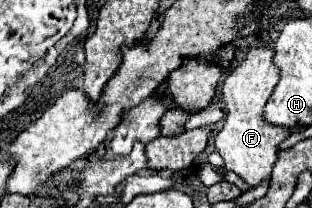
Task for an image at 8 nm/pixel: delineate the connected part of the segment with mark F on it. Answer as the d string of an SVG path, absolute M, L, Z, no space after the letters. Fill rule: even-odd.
M263 42L249 50L243 64L229 72L223 82L223 104L227 112L221 132L215 136L215 148L223 156L225 168L243 178L251 188L271 178L271 168L279 154L277 146L291 134L281 126L267 124L263 118L263 108L277 82L279 72L277 66L273 64L273 50L267 48Z

